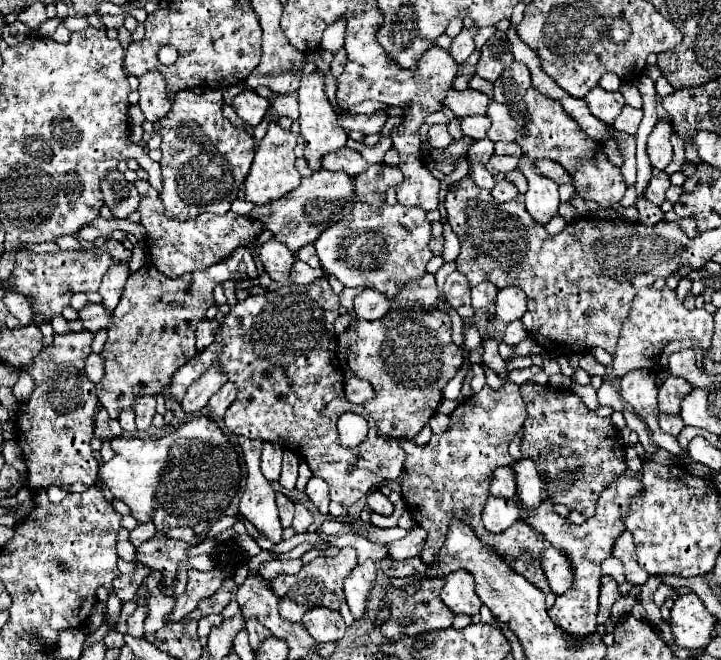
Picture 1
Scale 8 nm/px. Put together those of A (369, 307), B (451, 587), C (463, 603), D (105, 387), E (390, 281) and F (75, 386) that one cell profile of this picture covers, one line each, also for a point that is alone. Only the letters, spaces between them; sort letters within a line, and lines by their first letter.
A
B C
D
E
F

